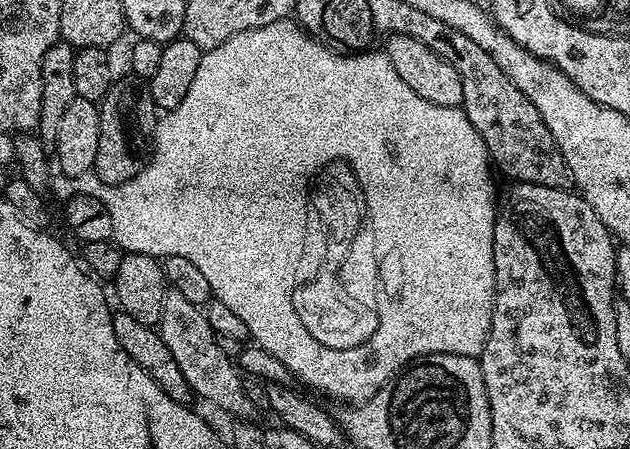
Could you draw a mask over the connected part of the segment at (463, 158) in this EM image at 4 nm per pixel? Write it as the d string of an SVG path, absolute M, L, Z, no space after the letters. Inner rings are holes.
M285 19L275 21L266 27L258 27L250 31L242 31L226 43L218 47L201 52L198 63L198 75L194 83L190 83L190 91L186 91L182 103L178 107L167 110L156 122L156 133L152 136L152 156L148 158L148 164L134 179L126 183L106 184L98 179L95 170L83 172L76 176L66 176L61 173L53 174L49 181L49 196L66 203L70 198L78 194L93 196L98 199L106 211L110 212L111 238L123 250L124 253L141 253L157 259L163 259L170 255L182 255L182 259L190 259L206 283L210 283L210 291L213 298L221 301L238 315L239 319L248 328L249 338L256 339L260 329L256 324L263 319L264 313L280 325L286 319L291 322L296 317L296 293L300 289L306 289L308 285L314 285L322 275L330 273L330 251L328 243L338 241L338 247L344 247L342 255L346 259L350 257L350 251L362 231L370 231L374 237L374 261L376 261L376 273L374 279L382 279L382 287L374 287L374 313L381 318L381 323L376 327L376 333L368 333L358 346L349 350L323 350L318 351L316 340L311 336L297 332L293 337L288 337L284 329L264 329L260 333L259 340L272 341L267 343L268 353L278 359L292 372L293 378L336 401L348 401L344 403L363 403L373 397L379 389L385 388L399 374L405 365L416 360L417 357L425 357L431 353L445 353L446 355L466 355L467 357L479 358L480 352L486 347L486 339L492 322L492 304L496 298L496 272L494 271L494 229L498 216L496 201L496 189L492 186L493 166L490 164L488 148L474 131L474 123L465 115L460 107L438 107L415 91L410 91L406 83L402 83L402 75L394 71L394 63L390 63L387 52L372 53L373 51L352 51L345 55L335 48L329 47L323 40L312 36L306 29L300 28L295 20ZM372 205L380 211L376 211L376 219L386 221L384 233L398 233L394 247L402 251L402 257L398 253L398 259L402 261L402 269L408 273L408 293L404 293L402 303L390 301L390 307L384 309L384 257L382 251L385 239L384 235L377 231L376 221L372 221Z

